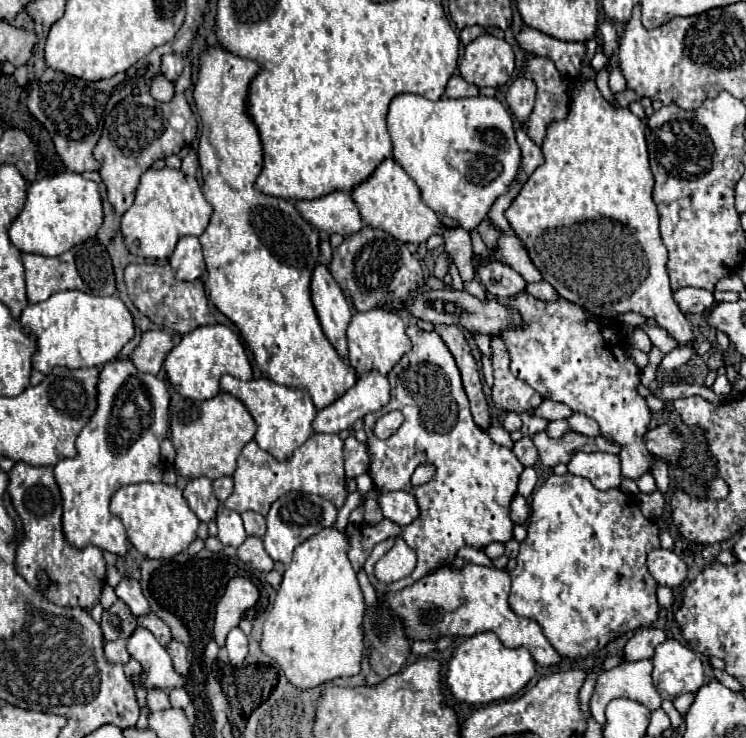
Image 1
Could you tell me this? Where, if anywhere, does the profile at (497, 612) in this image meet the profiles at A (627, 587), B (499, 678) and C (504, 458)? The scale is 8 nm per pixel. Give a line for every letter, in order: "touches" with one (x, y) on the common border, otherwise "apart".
A: touches (530, 619)
B: touches (508, 646)
C: touches (419, 579)

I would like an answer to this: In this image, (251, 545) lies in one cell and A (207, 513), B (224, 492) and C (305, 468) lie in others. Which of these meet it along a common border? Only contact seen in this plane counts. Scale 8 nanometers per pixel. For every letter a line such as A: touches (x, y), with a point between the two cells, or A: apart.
A: apart
B: apart
C: apart

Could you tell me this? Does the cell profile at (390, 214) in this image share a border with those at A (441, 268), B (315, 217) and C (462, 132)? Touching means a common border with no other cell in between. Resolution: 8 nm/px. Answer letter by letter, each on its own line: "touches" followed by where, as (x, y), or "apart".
A: apart
B: touches (356, 207)
C: touches (419, 191)

